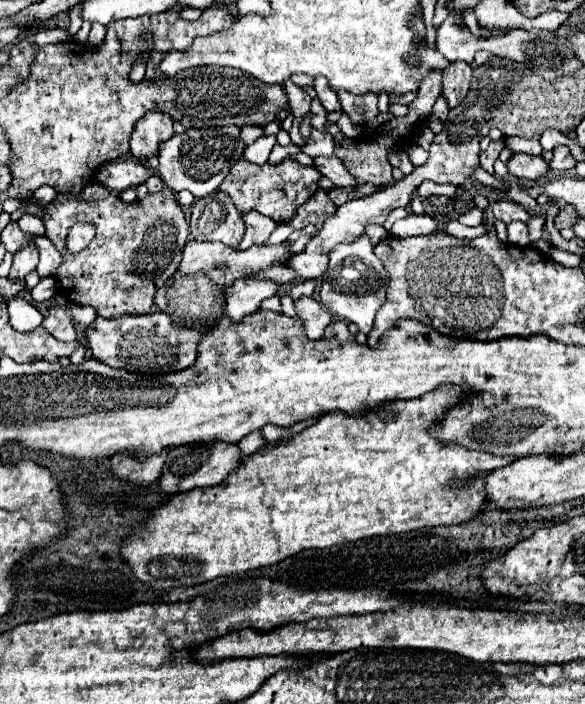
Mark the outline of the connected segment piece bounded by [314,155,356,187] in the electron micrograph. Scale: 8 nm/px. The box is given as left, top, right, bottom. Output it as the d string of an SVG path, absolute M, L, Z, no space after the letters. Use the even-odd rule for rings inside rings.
M334 155L329 157L316 157L314 167L328 177L336 187L352 187L356 179L342 167L342 162Z

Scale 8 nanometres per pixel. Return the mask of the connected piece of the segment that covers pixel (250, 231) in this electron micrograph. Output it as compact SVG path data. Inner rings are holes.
M246 211L244 221L246 221L246 233L238 245L240 251L248 249L252 245L264 245L276 227L276 223L272 219L260 215L258 211Z

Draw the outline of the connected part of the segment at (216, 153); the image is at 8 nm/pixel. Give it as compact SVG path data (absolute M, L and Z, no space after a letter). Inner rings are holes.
M206 127L206 129L186 129L182 135L172 135L172 139L160 143L158 147L158 171L166 187L172 191L188 189L194 197L206 197L218 189L222 179L228 175L232 165L242 157L246 149L240 139L240 127Z

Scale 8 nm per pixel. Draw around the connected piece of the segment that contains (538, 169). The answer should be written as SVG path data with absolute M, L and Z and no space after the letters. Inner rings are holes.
M516 153L506 165L508 165L510 175L514 175L518 179L528 179L528 181L536 181L536 179L544 177L548 171L548 163L544 161L542 155L532 157L526 153Z

